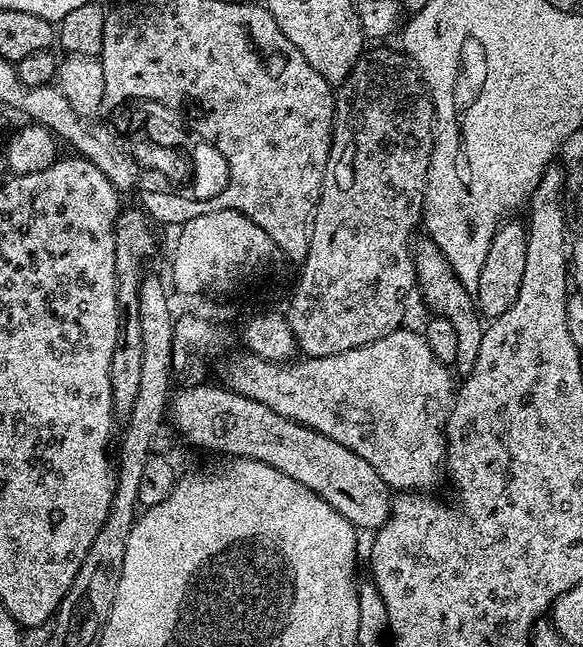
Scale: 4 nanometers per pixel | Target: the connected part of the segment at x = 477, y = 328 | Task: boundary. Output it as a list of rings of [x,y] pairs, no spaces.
[[[417,239],[414,244],[418,292],[424,295],[432,316],[446,318],[446,322],[454,326],[454,334],[458,334],[458,358],[454,368],[457,373],[460,371],[461,377],[466,377],[470,374],[470,370],[474,370],[474,364],[478,362],[478,350],[482,347],[482,334],[486,324],[481,317],[480,309],[476,306],[473,293],[468,292],[466,286],[462,286],[450,262],[446,262],[442,250],[438,250],[433,240],[420,239]]]

